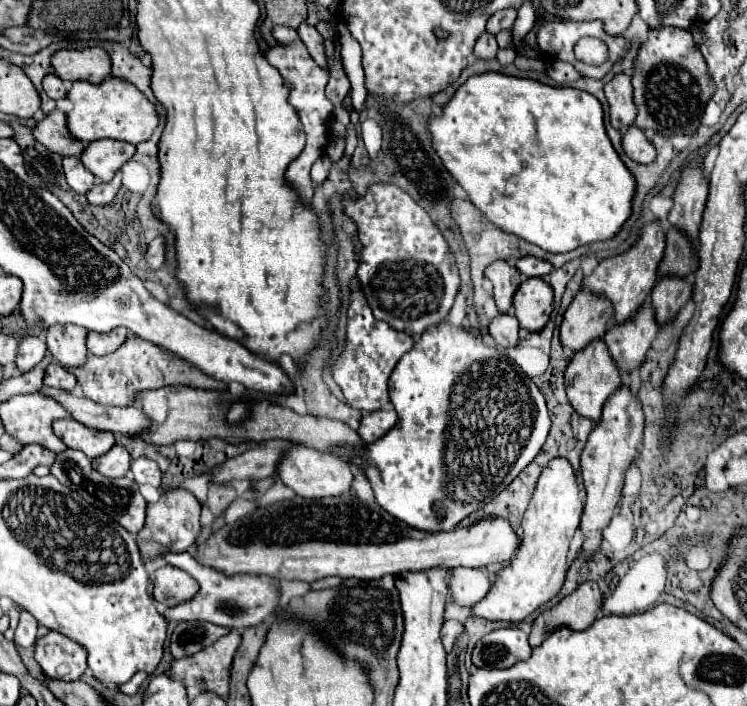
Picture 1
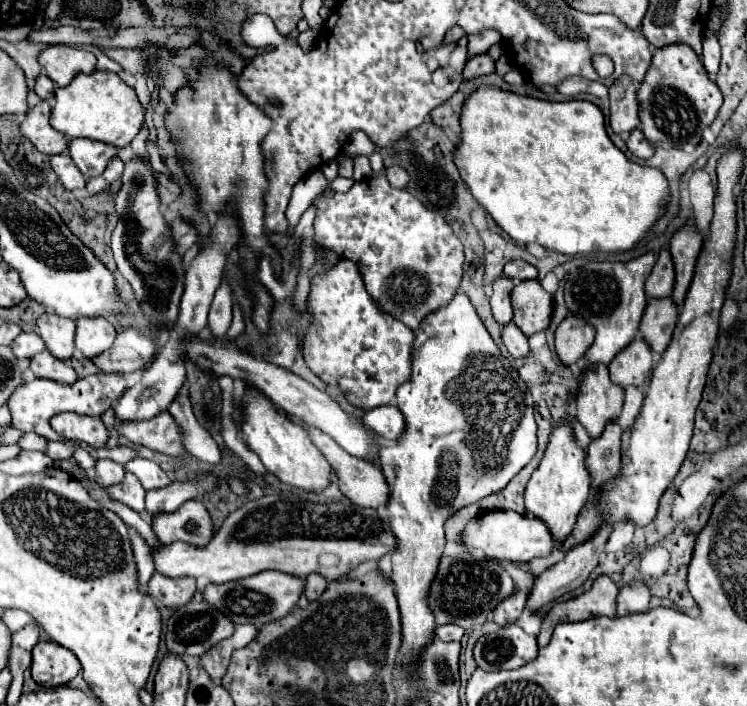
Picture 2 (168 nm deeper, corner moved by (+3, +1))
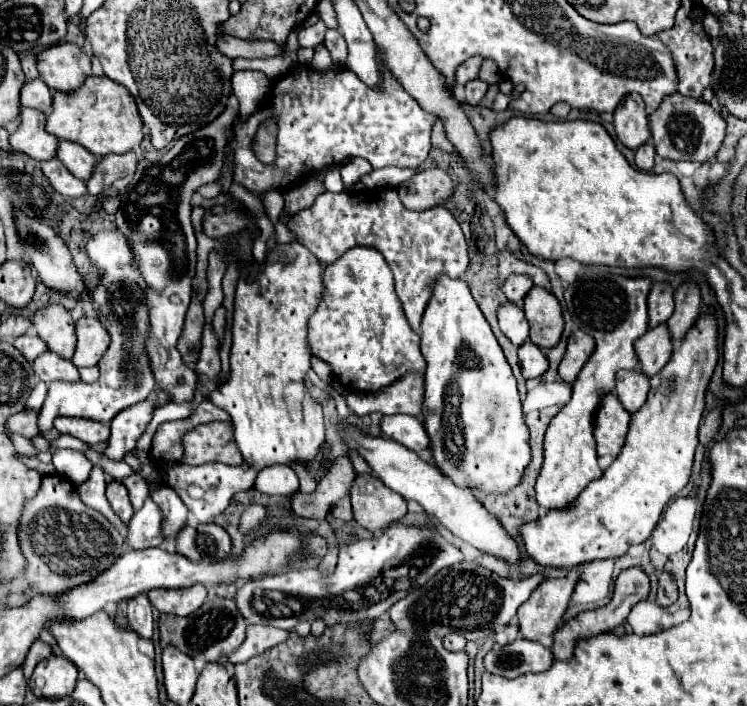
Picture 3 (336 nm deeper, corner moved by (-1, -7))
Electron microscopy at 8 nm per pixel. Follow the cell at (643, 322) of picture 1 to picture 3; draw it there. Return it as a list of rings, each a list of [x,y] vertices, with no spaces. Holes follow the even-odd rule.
[[[618,372],[616,374],[616,394],[622,402],[622,406],[634,414],[644,402],[646,402],[646,396],[648,396],[648,390],[650,390],[650,380],[640,374],[640,372]]]

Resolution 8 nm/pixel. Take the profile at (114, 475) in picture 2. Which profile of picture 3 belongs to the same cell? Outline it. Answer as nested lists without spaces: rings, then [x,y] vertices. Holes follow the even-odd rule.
[[[116,480],[108,482],[108,486],[106,486],[106,498],[108,498],[114,514],[122,522],[128,522],[134,516],[134,508],[132,508],[132,504],[128,500],[128,492],[126,492],[126,488],[120,482],[116,482]]]

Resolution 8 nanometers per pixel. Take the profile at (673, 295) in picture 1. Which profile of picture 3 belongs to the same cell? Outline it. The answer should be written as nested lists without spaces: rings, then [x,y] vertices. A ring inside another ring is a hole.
[[[666,324],[648,330],[642,338],[636,340],[634,348],[640,362],[640,372],[648,378],[658,374],[672,354],[672,340]]]

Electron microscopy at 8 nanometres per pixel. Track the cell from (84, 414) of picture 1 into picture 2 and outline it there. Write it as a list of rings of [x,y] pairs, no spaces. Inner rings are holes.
[[[160,412],[152,420],[120,420],[114,428],[136,446],[170,456],[186,452],[180,442],[180,432],[176,438],[176,424],[168,412]]]

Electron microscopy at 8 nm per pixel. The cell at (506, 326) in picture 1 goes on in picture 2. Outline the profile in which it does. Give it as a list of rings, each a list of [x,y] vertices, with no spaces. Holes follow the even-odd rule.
[[[514,322],[502,326],[502,342],[508,348],[508,352],[512,354],[512,358],[524,358],[530,352],[528,338],[520,332],[520,328]]]

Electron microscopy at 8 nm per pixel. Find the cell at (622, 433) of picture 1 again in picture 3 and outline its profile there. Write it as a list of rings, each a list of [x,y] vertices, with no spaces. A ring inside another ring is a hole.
[[[570,570],[566,578],[548,578],[532,592],[530,600],[518,610],[522,638],[538,640],[544,634],[556,632],[576,582],[578,572]]]

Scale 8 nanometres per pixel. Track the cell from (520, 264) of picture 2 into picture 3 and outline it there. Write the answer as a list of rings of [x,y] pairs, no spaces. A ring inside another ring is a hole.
[[[510,276],[510,278],[504,282],[502,292],[504,292],[504,296],[506,296],[512,304],[522,306],[522,300],[524,300],[524,296],[530,292],[532,286],[534,286],[534,284],[532,284],[532,280],[528,280],[528,276]]]

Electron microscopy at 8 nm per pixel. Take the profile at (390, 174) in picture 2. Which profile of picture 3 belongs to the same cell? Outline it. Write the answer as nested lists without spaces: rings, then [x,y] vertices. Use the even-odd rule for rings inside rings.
[[[430,168],[430,170],[418,172],[414,178],[400,184],[396,192],[400,194],[400,200],[404,202],[406,208],[428,210],[452,198],[454,184],[446,170]]]

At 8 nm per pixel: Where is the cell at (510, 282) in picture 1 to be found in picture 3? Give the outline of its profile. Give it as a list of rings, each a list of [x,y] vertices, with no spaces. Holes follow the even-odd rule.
[[[504,302],[498,308],[498,322],[500,330],[510,338],[510,342],[518,348],[528,340],[528,320],[524,316],[524,310],[512,302]]]

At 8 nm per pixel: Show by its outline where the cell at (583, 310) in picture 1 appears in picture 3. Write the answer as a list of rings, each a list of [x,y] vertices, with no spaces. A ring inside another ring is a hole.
[[[576,330],[568,340],[564,360],[560,362],[560,368],[558,368],[560,378],[564,382],[574,382],[578,372],[582,370],[582,366],[592,356],[592,352],[594,352],[594,340],[588,334],[584,334],[582,330]]]

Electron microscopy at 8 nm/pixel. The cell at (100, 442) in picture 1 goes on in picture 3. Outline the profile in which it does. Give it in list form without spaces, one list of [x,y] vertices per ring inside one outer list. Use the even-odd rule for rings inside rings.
[[[58,416],[54,420],[54,428],[60,434],[70,434],[80,438],[84,444],[98,444],[98,442],[106,442],[110,436],[110,428],[108,424],[90,420],[90,418],[70,418],[70,416]]]

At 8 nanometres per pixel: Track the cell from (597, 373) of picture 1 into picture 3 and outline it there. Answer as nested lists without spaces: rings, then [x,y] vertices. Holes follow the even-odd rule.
[[[614,394],[604,396],[596,412],[596,444],[598,456],[618,454],[624,446],[626,432],[630,424],[630,414],[624,410],[620,400]]]

